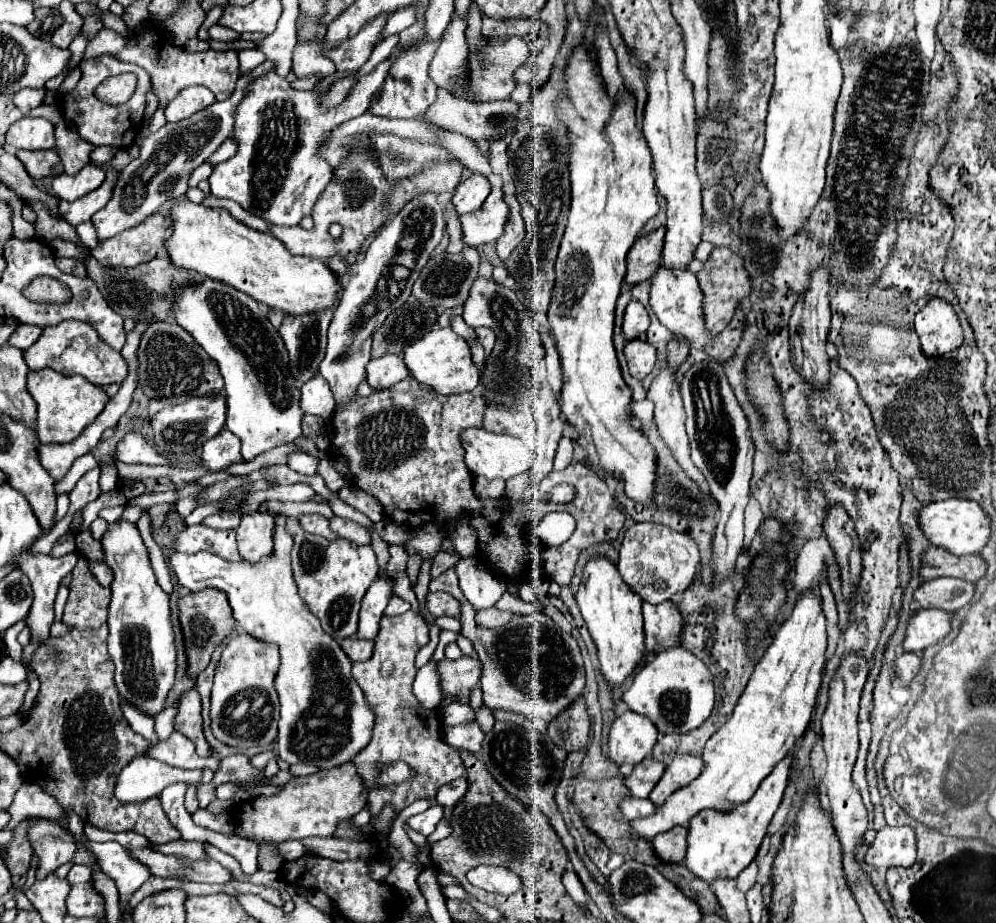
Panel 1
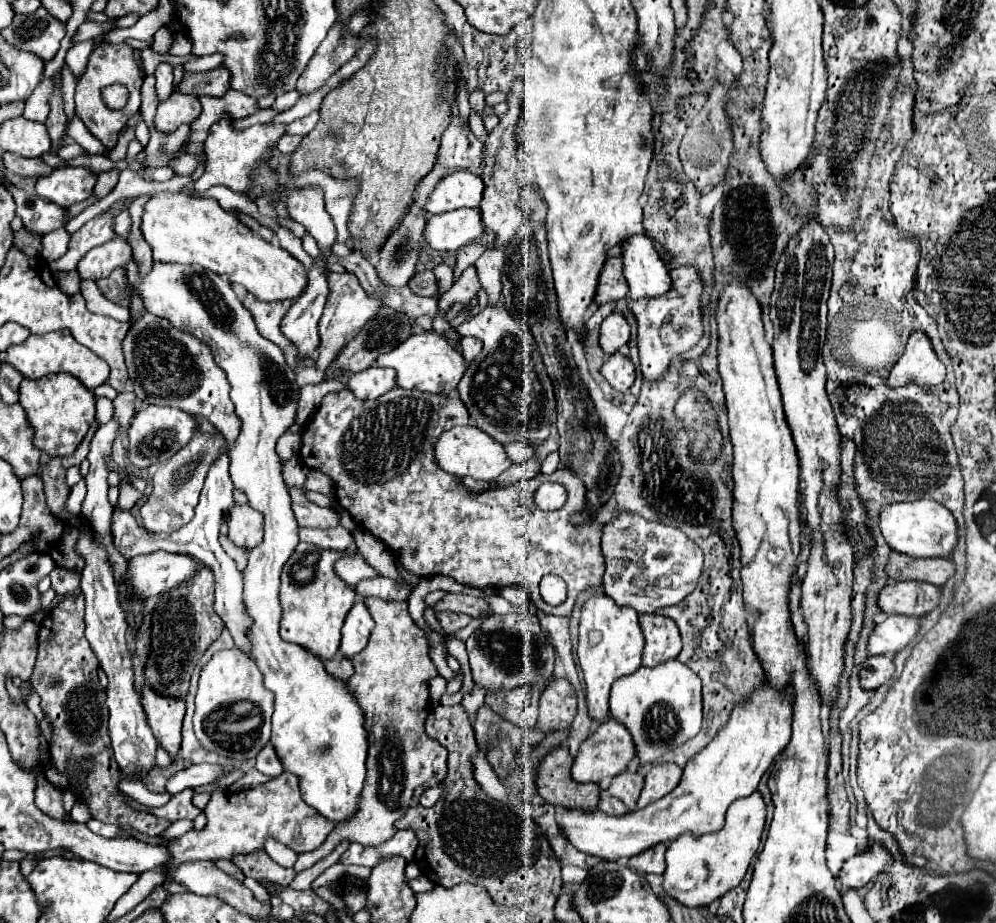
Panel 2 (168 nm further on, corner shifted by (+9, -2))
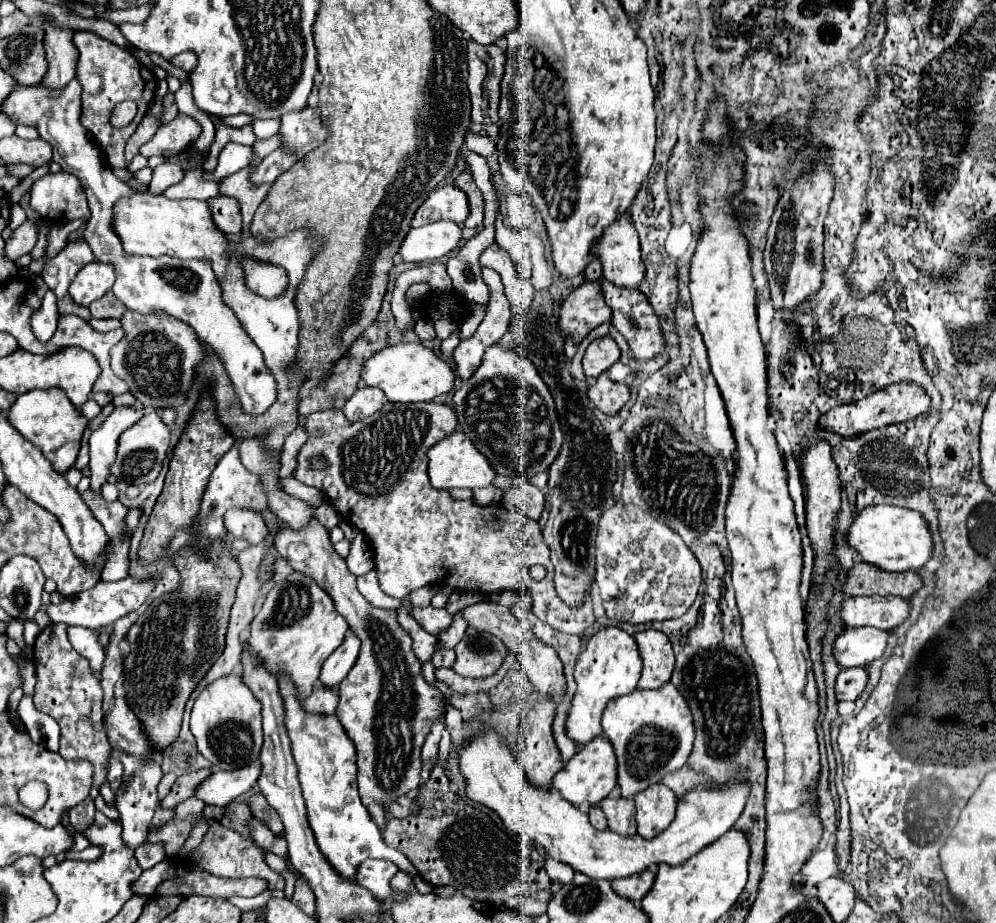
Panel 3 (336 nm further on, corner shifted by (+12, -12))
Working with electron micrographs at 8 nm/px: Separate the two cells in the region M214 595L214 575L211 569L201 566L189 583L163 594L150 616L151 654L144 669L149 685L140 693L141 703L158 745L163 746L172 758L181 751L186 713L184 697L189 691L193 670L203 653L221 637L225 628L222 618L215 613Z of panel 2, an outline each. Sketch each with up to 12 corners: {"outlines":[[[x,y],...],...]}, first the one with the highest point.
{"outlines":[[[204,566],[152,612],[144,676],[186,697],[221,637],[215,581]],[[140,696],[158,745],[181,751],[185,699]]]}

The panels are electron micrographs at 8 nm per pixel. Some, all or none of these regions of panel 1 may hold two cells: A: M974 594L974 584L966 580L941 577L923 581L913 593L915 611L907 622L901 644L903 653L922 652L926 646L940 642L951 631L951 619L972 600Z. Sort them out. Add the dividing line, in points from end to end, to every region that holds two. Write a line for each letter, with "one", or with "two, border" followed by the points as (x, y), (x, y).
A: two, border (915, 608), (935, 607), (955, 614)

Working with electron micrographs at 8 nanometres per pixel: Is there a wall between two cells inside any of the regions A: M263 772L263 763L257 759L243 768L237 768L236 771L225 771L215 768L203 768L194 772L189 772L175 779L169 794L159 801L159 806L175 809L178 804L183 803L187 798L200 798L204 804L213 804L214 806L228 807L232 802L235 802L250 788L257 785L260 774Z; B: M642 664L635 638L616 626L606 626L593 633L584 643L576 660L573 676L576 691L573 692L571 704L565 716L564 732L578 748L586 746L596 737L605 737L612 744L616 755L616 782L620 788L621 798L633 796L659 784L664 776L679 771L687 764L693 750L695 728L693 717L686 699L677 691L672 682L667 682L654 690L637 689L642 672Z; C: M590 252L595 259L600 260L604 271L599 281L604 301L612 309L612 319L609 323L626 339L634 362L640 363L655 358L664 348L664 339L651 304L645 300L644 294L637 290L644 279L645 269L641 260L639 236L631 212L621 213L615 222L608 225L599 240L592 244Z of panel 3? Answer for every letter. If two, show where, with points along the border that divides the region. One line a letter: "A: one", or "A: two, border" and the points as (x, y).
A: two, border (213, 768), (210, 775), (195, 790), (195, 795)
B: two, border (636, 689), (615, 697), (604, 708), (600, 718), (602, 735)
C: two, border (603, 274), (616, 285), (636, 289)

